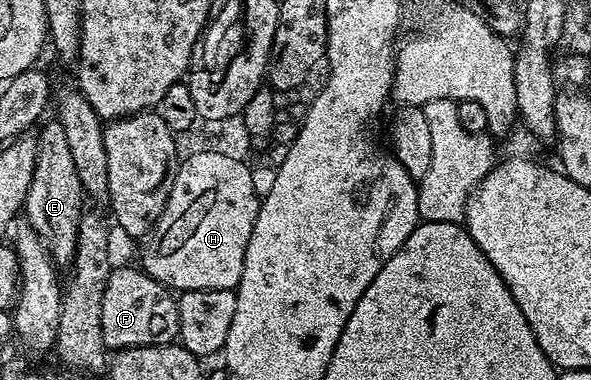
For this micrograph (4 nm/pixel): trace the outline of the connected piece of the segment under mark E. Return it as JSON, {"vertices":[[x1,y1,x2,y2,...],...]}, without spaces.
{"vertices":[[50,119,37,137,35,171,31,187,27,191,23,217,29,220,26,221,28,228,45,245,54,266,72,266,77,250,77,232,83,216,81,201,83,202,81,180,75,171,75,159,71,159,71,147,67,147,67,135,60,121]]}

